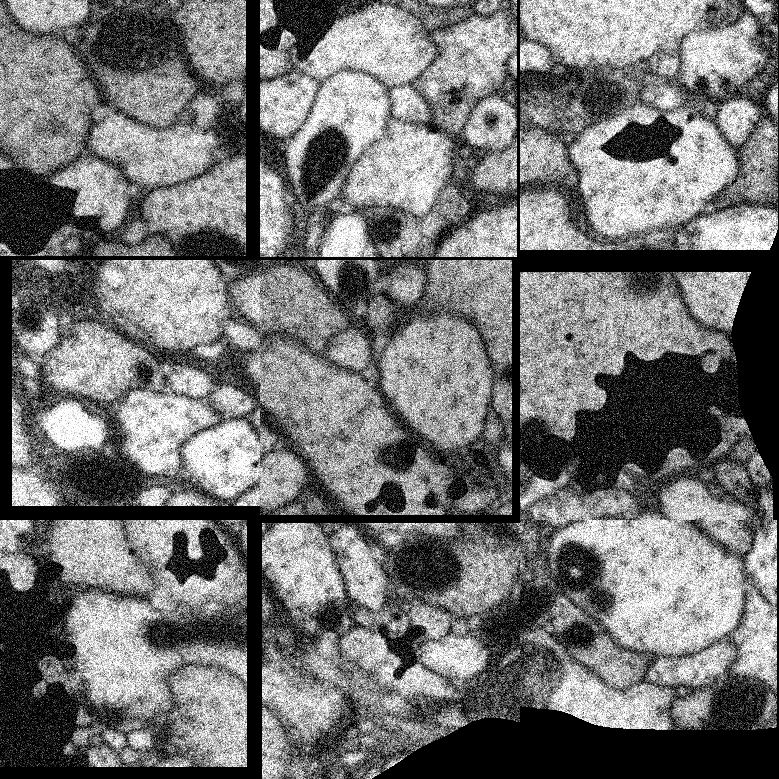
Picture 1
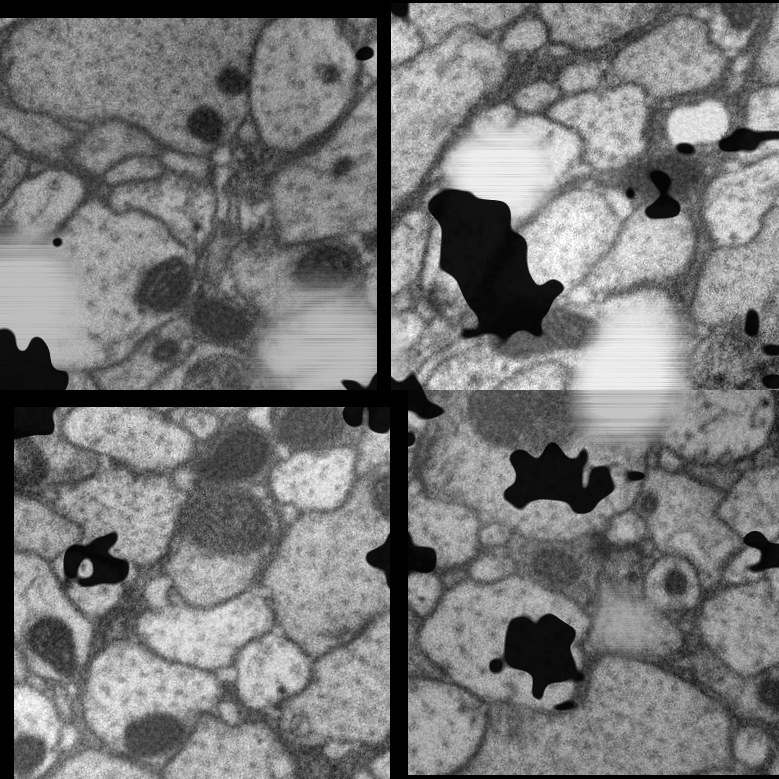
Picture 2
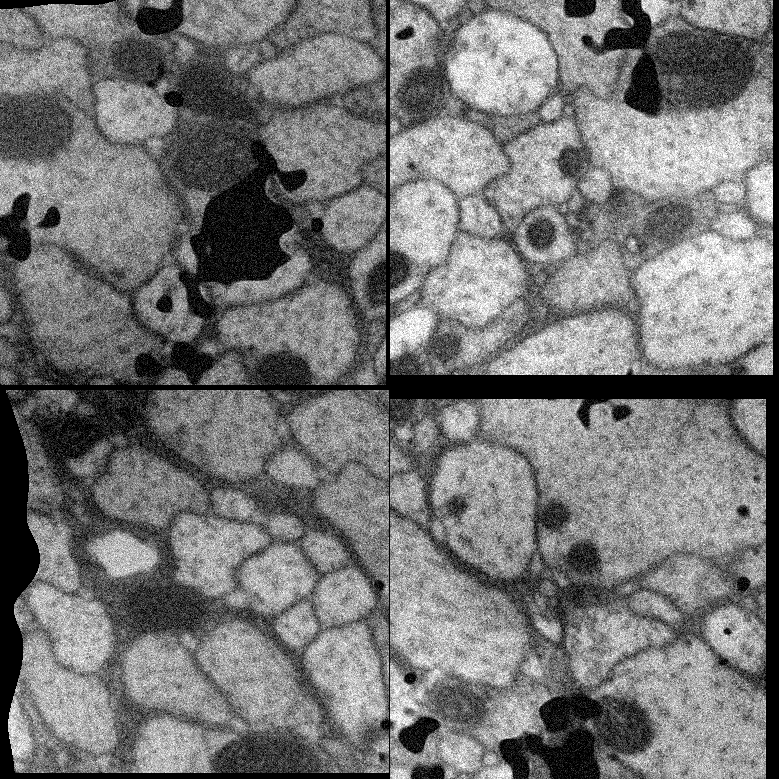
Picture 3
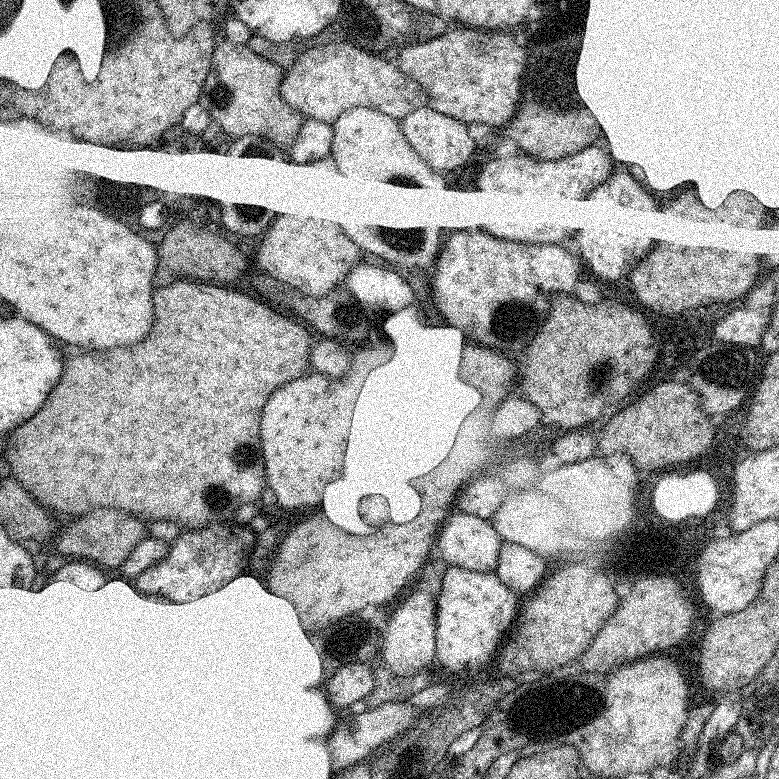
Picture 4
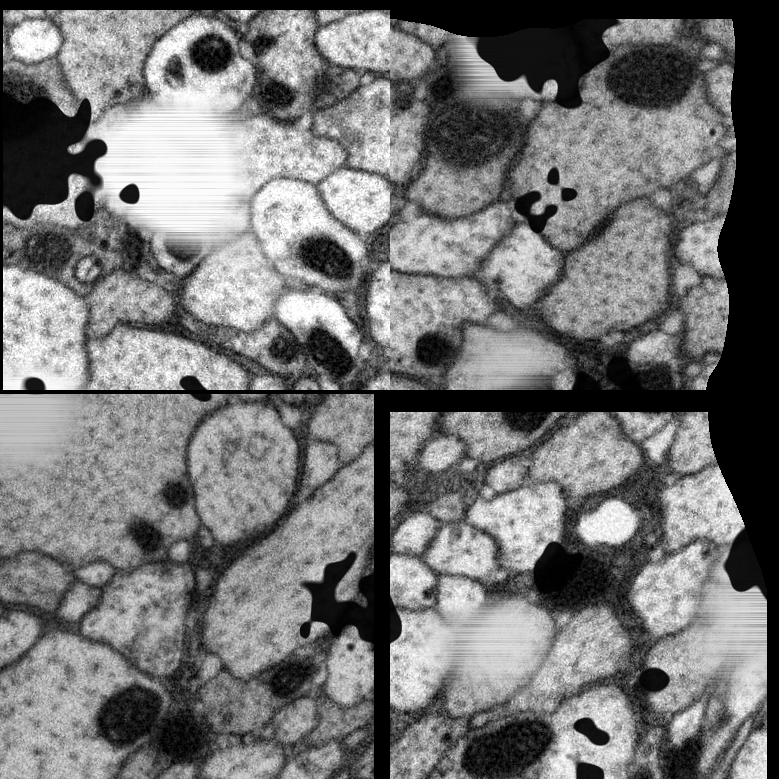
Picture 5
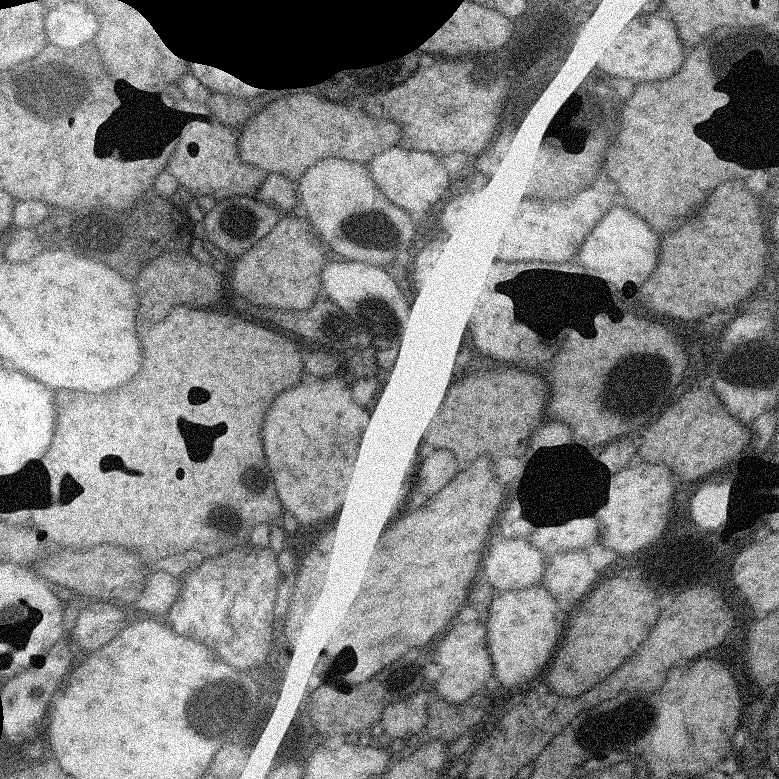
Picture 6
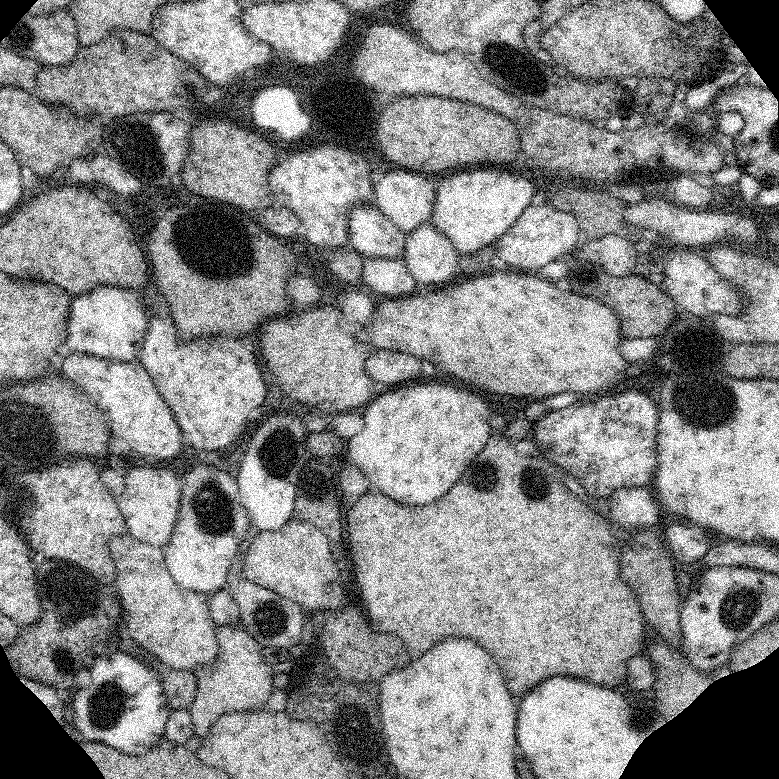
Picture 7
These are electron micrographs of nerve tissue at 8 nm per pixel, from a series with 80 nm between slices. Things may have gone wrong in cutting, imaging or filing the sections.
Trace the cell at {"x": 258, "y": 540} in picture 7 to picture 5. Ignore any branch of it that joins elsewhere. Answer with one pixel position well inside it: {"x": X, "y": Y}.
{"x": 236, "y": 287}

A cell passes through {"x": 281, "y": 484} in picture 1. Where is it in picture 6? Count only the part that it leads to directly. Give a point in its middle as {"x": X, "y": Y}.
{"x": 511, "y": 564}

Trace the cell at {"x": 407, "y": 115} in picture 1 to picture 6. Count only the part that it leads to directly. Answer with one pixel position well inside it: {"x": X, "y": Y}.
{"x": 278, "y": 191}

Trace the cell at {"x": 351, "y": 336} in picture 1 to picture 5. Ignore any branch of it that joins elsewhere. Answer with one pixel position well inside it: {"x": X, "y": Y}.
{"x": 322, "y": 461}

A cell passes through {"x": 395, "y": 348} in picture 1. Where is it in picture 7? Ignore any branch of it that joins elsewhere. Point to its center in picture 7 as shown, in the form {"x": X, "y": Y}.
{"x": 417, "y": 439}

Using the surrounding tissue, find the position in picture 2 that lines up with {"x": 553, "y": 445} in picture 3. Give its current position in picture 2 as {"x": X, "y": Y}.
{"x": 653, "y": 765}

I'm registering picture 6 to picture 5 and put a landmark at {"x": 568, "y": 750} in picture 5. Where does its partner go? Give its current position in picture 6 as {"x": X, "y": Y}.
{"x": 678, "y": 723}

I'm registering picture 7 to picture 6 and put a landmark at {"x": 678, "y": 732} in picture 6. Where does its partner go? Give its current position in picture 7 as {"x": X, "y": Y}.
{"x": 484, "y": 7}

